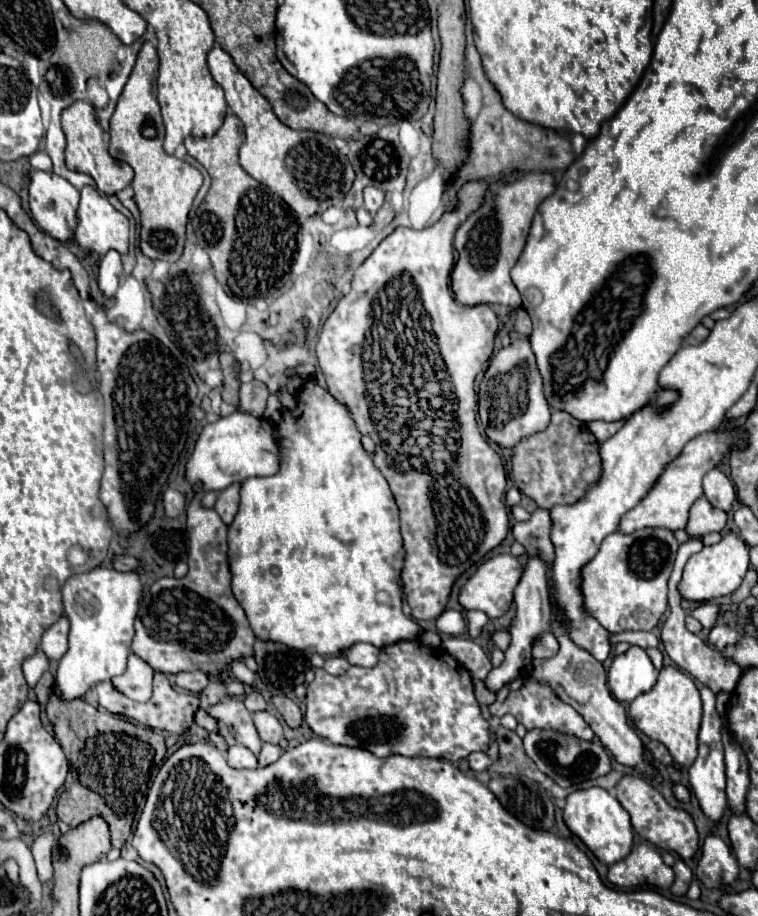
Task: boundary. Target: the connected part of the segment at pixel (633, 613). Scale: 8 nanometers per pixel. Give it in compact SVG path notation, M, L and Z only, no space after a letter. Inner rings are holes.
M642 528L632 534L608 534L596 558L582 570L586 610L596 616L608 632L652 630L668 606L668 578L672 574L678 546L674 532L668 528Z

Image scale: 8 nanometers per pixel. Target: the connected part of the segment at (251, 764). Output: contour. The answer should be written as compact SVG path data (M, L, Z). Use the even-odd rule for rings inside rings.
M242 744L230 746L226 758L228 758L228 764L232 768L256 768L258 766L256 756L246 746L242 746Z

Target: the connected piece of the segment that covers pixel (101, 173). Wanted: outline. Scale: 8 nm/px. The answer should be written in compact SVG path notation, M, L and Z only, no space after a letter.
M78 100L70 104L68 108L64 108L62 110L62 130L66 134L66 164L70 170L90 174L96 180L98 190L108 196L124 190L132 182L134 170L130 168L130 164L114 160L108 154L108 146L104 144L104 138L102 138L102 128L96 120L96 112L90 102Z

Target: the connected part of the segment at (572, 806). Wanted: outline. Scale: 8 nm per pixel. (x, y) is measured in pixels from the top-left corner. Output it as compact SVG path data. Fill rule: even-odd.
M588 788L576 790L568 794L564 808L564 822L572 834L576 834L604 864L616 864L630 854L632 848L632 824L628 812L620 806L620 802L610 796L604 788Z

